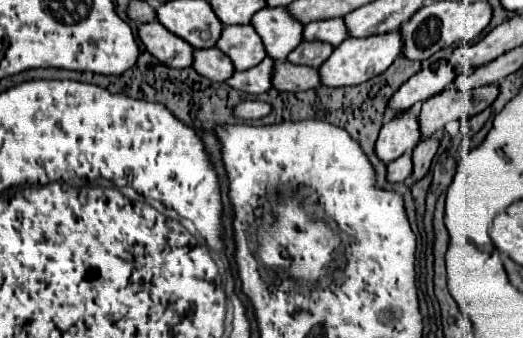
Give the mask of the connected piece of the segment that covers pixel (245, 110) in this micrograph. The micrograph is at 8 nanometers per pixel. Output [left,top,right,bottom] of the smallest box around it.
[235,100,271,120]

